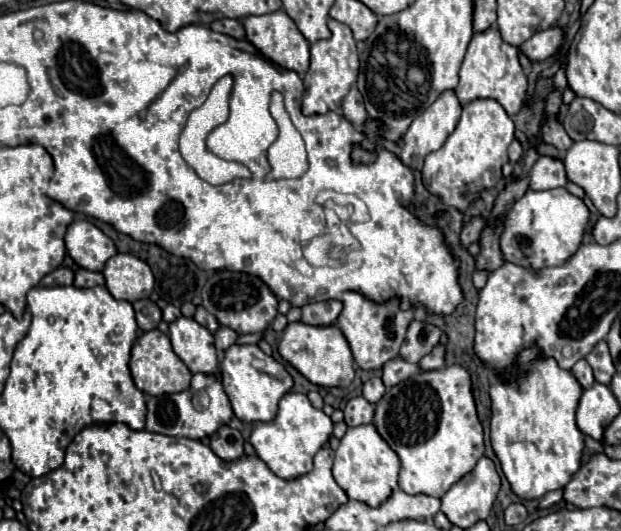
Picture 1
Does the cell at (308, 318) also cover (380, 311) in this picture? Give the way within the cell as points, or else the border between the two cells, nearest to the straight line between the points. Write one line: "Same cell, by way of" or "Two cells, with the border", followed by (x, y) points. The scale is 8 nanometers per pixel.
Two cells, with the border (336, 324), (337, 318), (339, 317), (341, 310), (343, 309), (341, 298)

